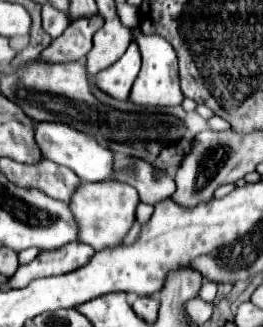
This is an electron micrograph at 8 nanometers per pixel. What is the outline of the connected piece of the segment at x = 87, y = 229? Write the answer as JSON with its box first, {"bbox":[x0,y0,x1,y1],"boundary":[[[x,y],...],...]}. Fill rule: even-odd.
{"bbox":[69,182,139,250],"boundary":[[[81,182],[77,190],[73,192],[69,200],[71,214],[75,216],[75,224],[79,228],[77,242],[89,244],[95,250],[107,248],[107,246],[119,246],[127,230],[131,228],[131,222],[135,220],[135,206],[139,204],[137,190],[123,182]]]}

